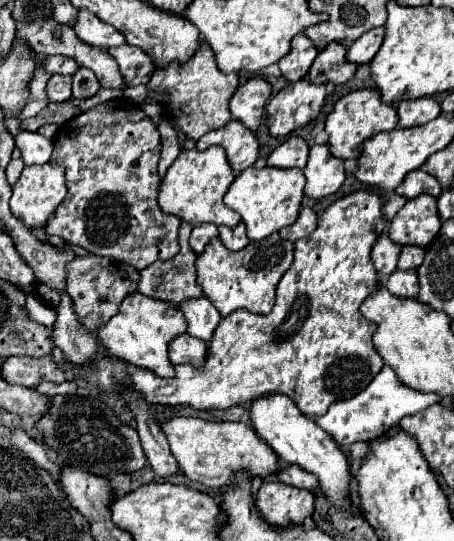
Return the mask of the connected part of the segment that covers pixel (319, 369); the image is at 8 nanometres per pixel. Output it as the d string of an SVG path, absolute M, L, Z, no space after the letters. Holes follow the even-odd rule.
M355 191L343 199L337 199L327 211L321 215L317 229L295 243L295 257L289 271L277 285L277 301L269 315L255 315L249 311L233 311L221 319L217 325L203 367L195 367L193 363L175 365L175 377L163 379L153 371L131 365L125 359L115 359L97 351L93 359L85 365L75 365L63 357L59 369L71 371L75 379L83 379L85 383L93 383L103 393L125 395L129 391L137 393L147 403L159 405L191 405L195 409L229 409L233 405L245 405L265 395L281 393L291 397L297 407L311 419L327 413L329 405L341 399L355 397L363 391L371 379L381 371L383 359L373 345L375 325L367 321L359 313L359 305L363 299L375 291L377 271L371 263L371 247L375 239L383 233L383 213L381 213L381 197L371 191ZM125 373L125 381L119 381L117 375Z

